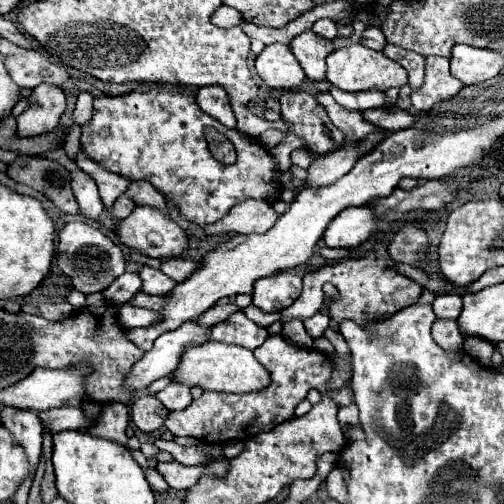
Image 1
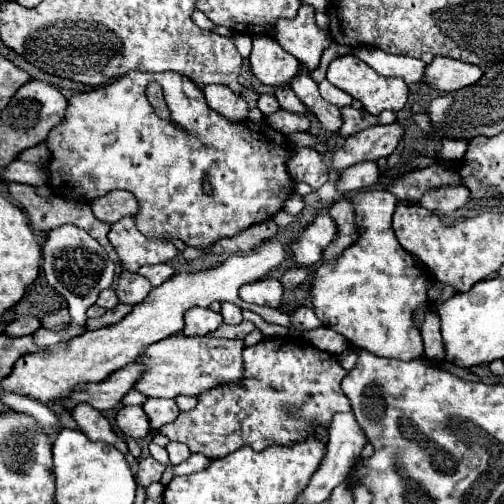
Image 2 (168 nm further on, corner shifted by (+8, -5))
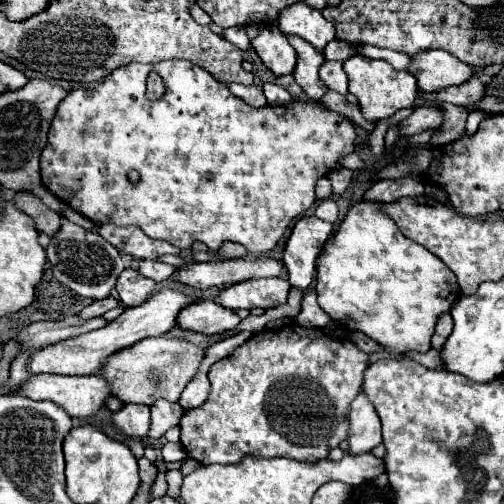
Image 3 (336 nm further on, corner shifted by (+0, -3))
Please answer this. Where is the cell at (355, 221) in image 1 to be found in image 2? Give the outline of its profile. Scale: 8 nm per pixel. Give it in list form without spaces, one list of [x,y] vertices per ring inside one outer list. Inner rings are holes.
[[[326,212],[318,214],[312,220],[312,224],[306,226],[302,236],[296,242],[292,242],[294,262],[298,266],[314,266],[316,262],[320,262],[322,252],[336,238],[336,234],[338,234],[336,222]]]

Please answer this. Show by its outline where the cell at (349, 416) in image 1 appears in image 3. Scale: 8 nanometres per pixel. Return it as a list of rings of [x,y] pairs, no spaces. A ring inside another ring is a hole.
[[[360,392],[350,408],[350,438],[348,438],[350,452],[366,454],[380,442],[382,442],[380,418],[372,402],[366,398],[366,394]]]

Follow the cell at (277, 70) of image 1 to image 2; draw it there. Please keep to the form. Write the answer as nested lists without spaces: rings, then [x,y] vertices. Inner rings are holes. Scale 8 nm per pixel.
[[[254,36],[254,46],[250,54],[250,66],[254,76],[266,86],[286,86],[300,72],[302,66],[288,54],[274,38],[270,36]]]

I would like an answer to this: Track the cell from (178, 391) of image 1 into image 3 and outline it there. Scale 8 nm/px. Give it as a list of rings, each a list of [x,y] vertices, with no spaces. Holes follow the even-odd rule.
[[[158,400],[150,408],[152,424],[150,424],[148,436],[150,438],[162,438],[170,428],[174,428],[180,422],[182,414],[184,414],[184,410],[180,404],[168,402],[168,400]]]

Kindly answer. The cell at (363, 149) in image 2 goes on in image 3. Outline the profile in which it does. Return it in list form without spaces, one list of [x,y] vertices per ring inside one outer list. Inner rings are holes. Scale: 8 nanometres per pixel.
[[[428,104],[428,106],[420,106],[414,110],[414,114],[410,118],[406,118],[400,126],[400,130],[404,132],[404,136],[412,136],[424,130],[436,130],[442,126],[444,114],[440,106]]]

